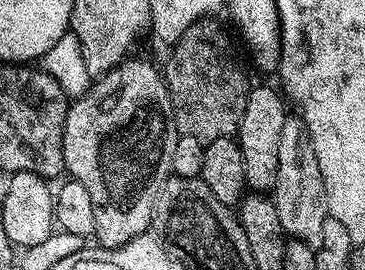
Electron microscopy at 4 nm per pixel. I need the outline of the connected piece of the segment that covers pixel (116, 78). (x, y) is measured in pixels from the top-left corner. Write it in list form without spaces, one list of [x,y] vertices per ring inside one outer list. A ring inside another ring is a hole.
[[[127,57],[125,60],[113,66],[107,74],[101,75],[91,85],[90,89],[79,98],[73,99],[69,103],[66,119],[64,120],[64,136],[62,137],[62,147],[64,148],[65,173],[73,181],[84,184],[84,189],[88,191],[88,196],[92,200],[92,208],[96,215],[96,228],[93,237],[98,238],[97,245],[102,248],[113,248],[123,246],[128,240],[138,239],[141,234],[147,233],[154,222],[154,204],[158,200],[158,194],[162,190],[162,185],[172,176],[172,152],[176,152],[176,140],[180,133],[176,120],[174,119],[174,105],[170,99],[170,90],[166,87],[166,80],[161,69],[158,70],[146,58]]]

